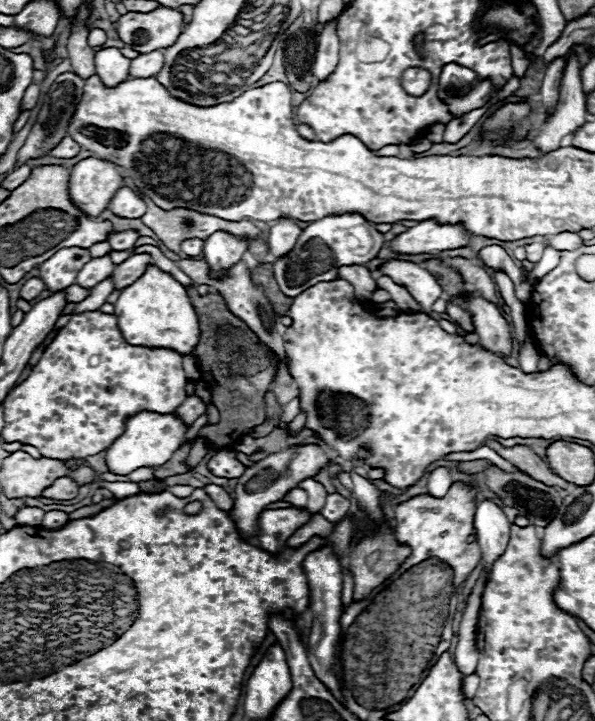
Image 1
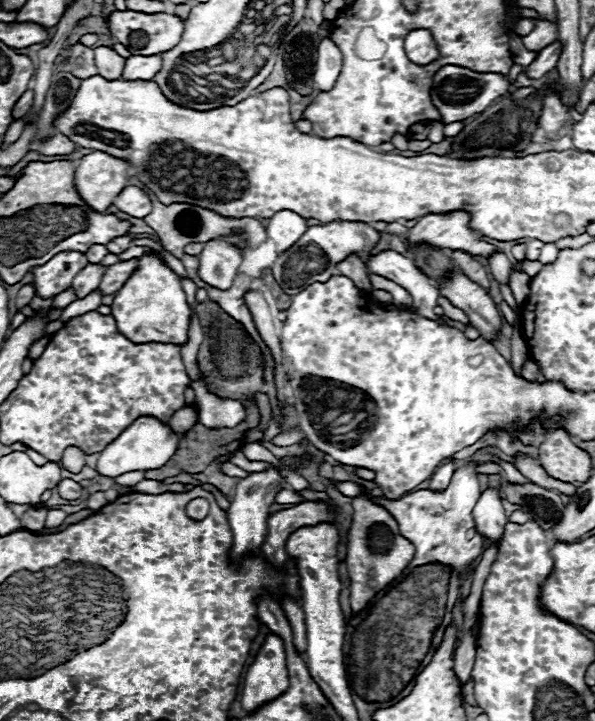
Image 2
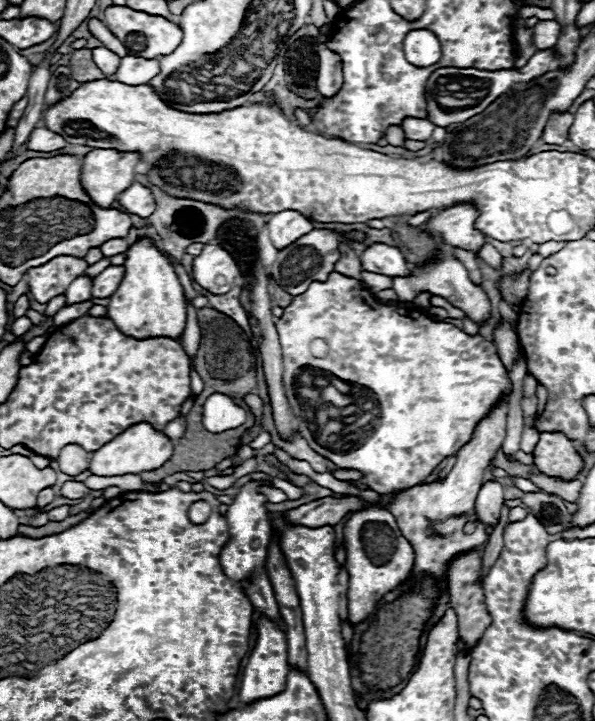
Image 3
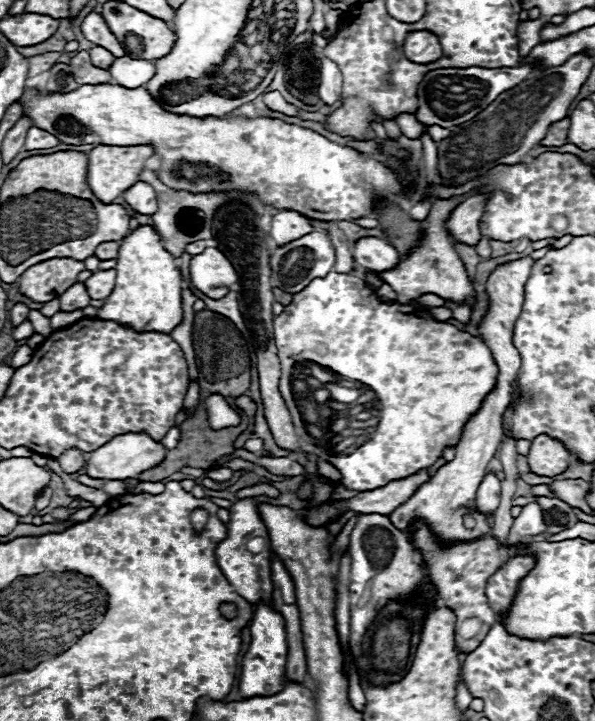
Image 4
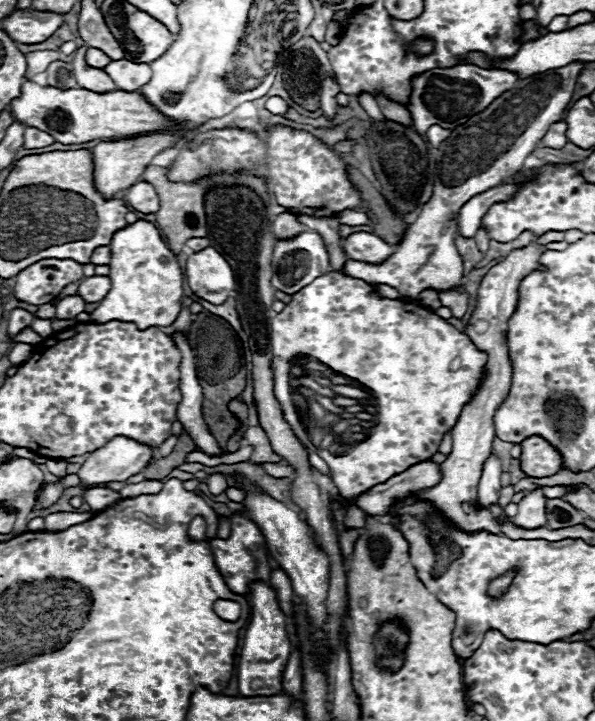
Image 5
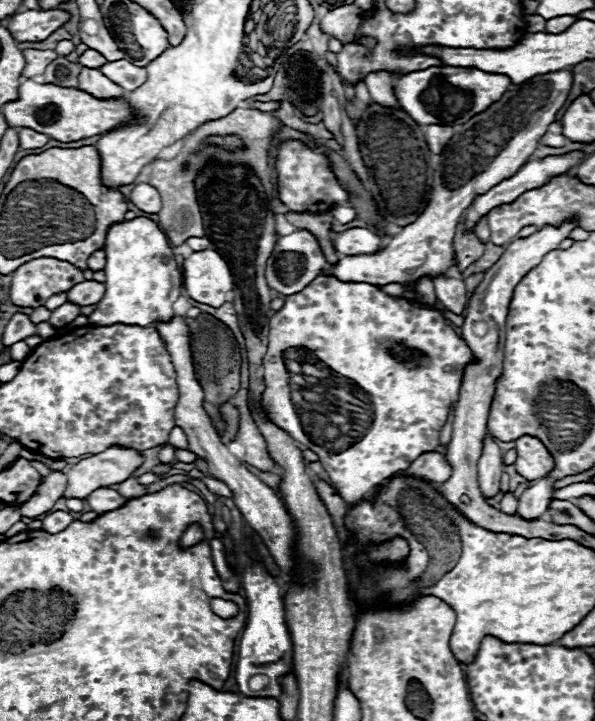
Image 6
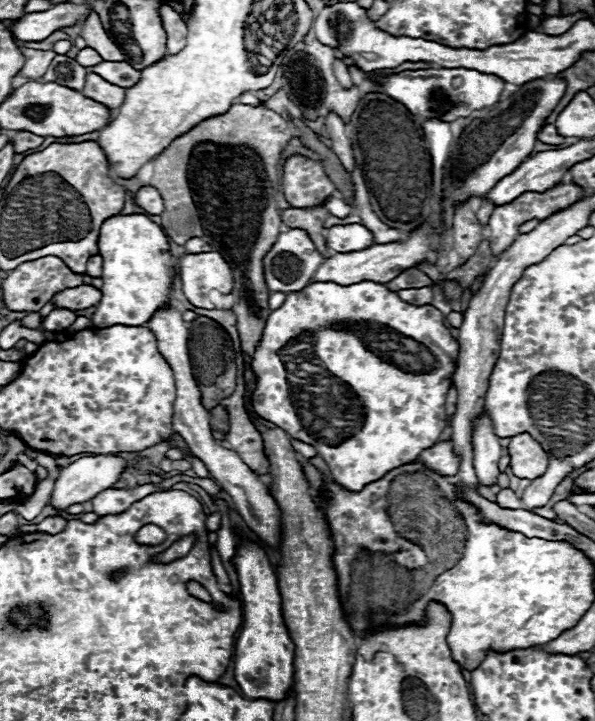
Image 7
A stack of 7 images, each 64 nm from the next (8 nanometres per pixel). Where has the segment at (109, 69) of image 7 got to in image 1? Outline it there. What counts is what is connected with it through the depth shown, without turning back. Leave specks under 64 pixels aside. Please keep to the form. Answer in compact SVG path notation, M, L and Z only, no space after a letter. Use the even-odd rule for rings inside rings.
M152 50L148 54L140 54L130 64L130 76L132 78L146 78L156 76L164 66L164 54L162 50Z

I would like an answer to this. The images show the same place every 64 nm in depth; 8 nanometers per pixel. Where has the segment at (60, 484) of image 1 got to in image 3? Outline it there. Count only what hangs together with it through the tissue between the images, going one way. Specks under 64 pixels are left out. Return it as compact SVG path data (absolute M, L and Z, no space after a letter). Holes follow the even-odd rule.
M68 480L64 482L62 486L62 496L64 498L84 498L88 494L88 488L82 484L82 482L74 482L74 480Z

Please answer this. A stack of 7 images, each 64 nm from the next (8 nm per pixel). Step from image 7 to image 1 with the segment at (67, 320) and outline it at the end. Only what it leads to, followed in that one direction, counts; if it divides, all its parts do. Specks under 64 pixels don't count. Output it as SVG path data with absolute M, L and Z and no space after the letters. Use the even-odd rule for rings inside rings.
M110 252L100 258L92 258L84 264L84 268L76 276L76 284L84 288L94 288L98 282L102 282L108 274L112 274L114 262L110 260Z

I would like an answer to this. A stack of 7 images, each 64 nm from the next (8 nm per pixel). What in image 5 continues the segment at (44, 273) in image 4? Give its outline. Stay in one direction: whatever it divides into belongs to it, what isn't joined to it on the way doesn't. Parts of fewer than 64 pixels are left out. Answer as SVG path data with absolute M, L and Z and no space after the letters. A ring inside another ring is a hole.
M46 258L16 276L14 294L18 300L40 306L54 300L68 284L84 276L82 264L74 260Z

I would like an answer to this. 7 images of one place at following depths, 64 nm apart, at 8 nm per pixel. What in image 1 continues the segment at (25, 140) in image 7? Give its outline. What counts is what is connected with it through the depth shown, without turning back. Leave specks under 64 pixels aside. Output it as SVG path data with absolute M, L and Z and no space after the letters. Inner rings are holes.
M66 136L66 140L62 140L62 144L58 144L58 148L54 148L54 152L50 152L50 156L74 158L78 152L80 152L80 144L76 140L72 140L70 136Z

